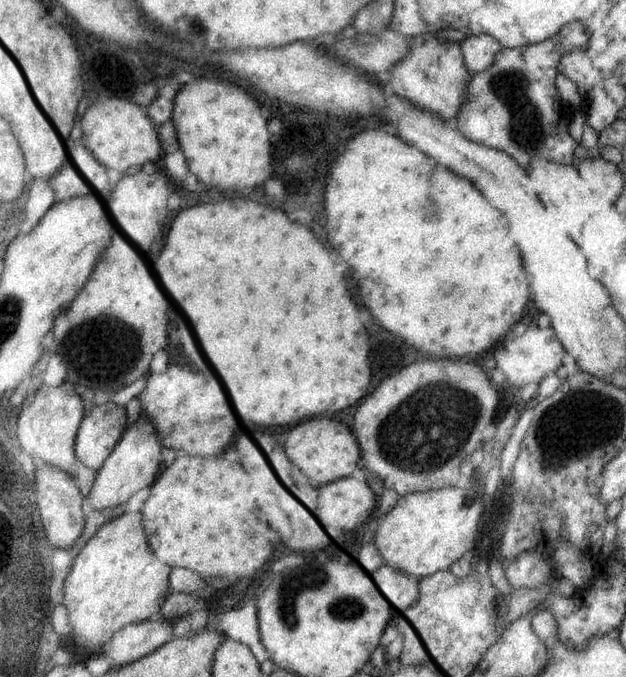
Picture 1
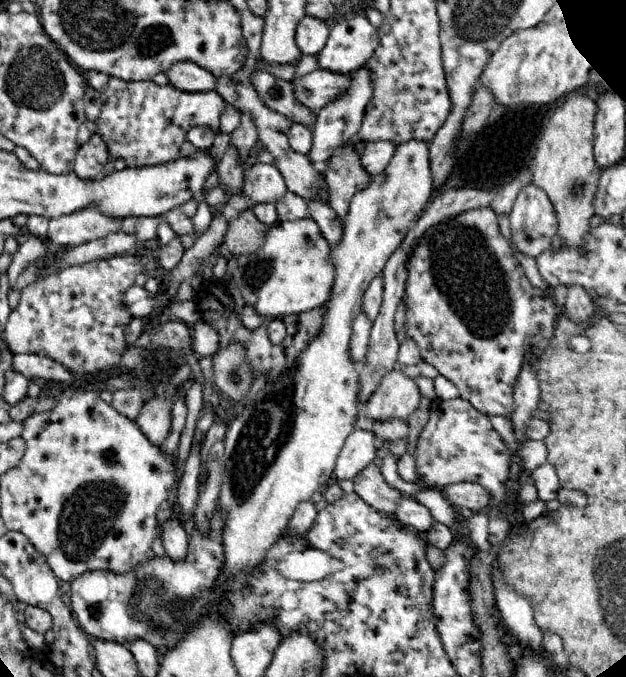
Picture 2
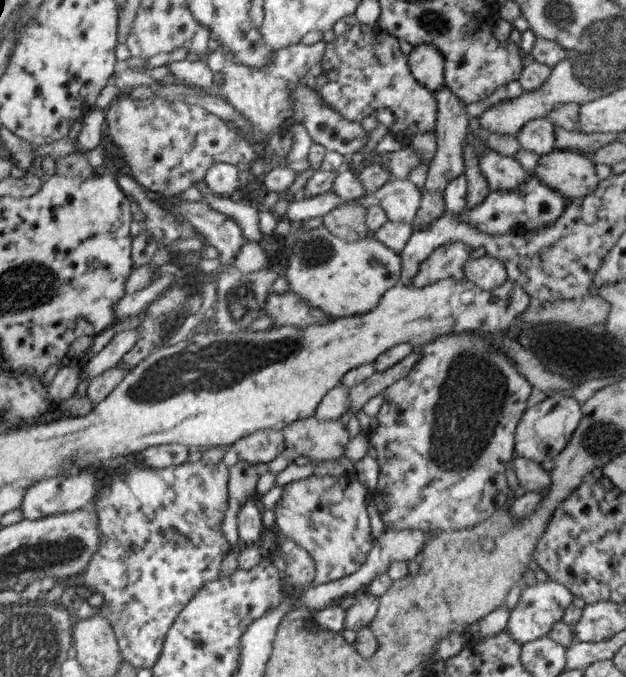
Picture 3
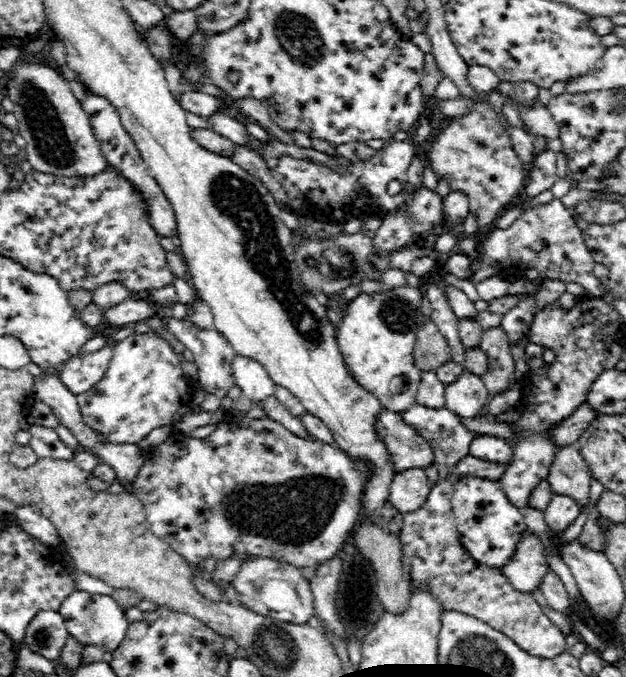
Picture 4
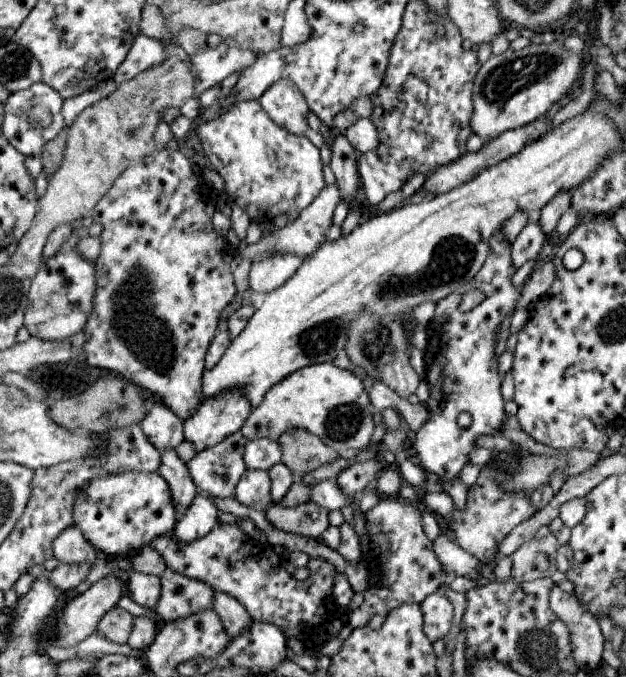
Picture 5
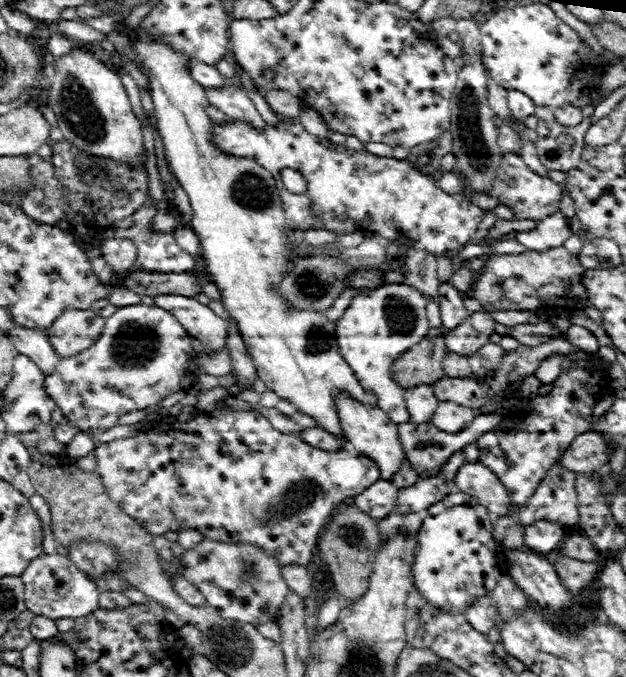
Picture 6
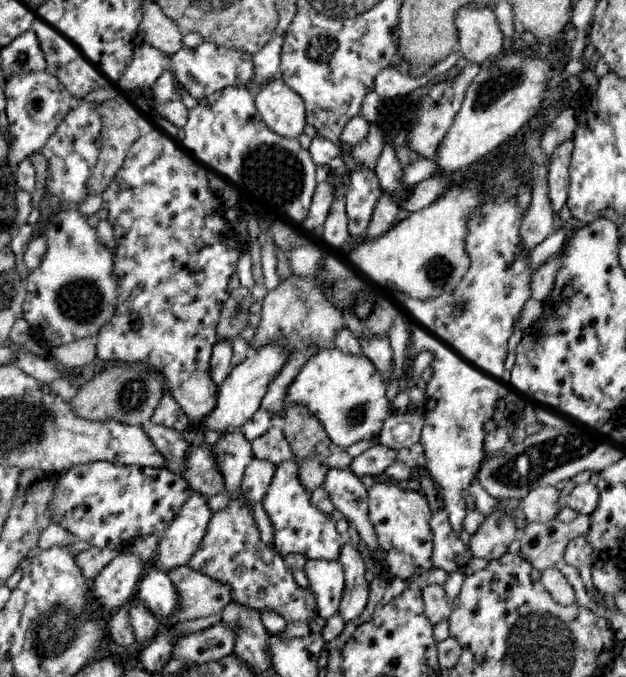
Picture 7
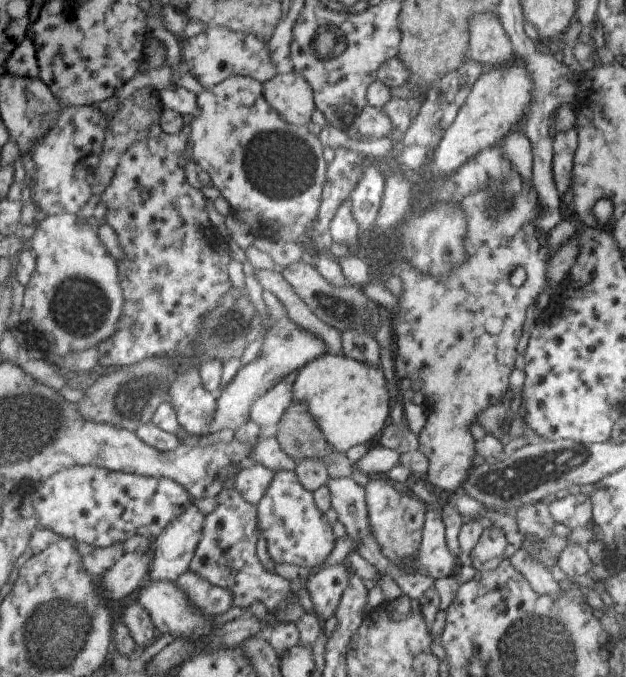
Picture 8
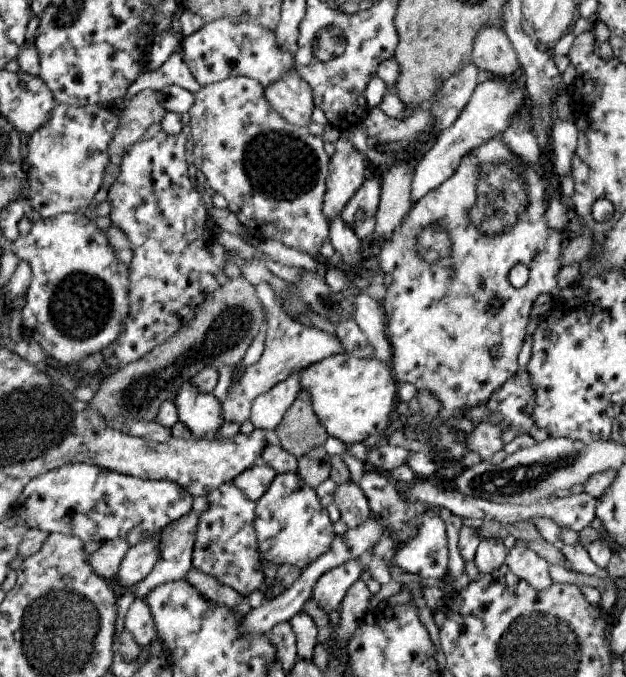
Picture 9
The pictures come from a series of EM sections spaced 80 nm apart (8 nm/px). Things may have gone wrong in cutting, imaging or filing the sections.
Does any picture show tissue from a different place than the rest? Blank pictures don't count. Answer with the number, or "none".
1

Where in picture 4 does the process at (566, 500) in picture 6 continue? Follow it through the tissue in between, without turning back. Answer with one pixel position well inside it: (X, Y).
(568, 474)

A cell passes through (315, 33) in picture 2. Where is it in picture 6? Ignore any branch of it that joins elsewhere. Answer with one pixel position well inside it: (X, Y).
(543, 535)

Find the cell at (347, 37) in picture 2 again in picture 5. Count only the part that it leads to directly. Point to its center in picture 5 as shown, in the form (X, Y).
(72, 547)

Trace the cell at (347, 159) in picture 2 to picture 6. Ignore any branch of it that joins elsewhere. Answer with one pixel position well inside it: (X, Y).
(370, 433)

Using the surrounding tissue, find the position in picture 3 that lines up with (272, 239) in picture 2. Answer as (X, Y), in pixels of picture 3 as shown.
(361, 242)

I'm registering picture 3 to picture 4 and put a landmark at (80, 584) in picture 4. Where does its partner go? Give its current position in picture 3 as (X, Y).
(504, 618)

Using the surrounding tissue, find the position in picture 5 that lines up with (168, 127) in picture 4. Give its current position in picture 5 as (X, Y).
(525, 195)

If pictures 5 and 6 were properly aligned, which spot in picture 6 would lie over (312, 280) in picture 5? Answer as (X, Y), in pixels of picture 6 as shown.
(255, 332)

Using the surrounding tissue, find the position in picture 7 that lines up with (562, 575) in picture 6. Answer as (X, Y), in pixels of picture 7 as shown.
(115, 613)

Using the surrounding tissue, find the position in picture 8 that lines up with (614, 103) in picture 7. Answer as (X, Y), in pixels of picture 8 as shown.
(618, 98)

